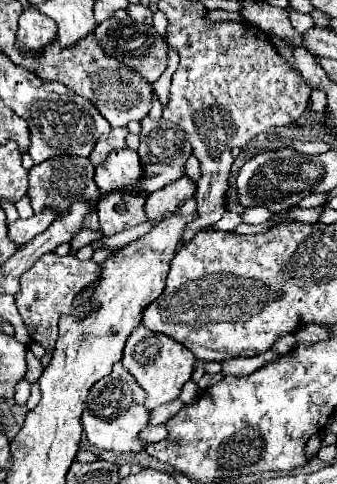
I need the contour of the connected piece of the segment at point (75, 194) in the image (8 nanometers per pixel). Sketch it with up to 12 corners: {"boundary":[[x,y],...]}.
{"boundary":[[87,157],[47,159],[29,171],[33,211],[69,213],[101,191]]}

